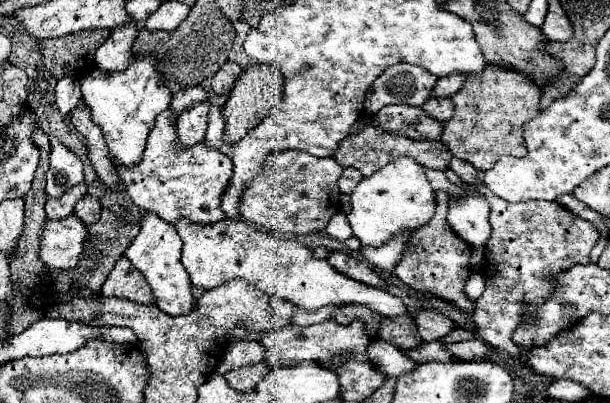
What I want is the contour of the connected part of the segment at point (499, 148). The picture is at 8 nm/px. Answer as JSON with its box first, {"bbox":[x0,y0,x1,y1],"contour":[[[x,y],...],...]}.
{"bbox":[442,66,542,170],"contour":[[[486,66],[482,74],[470,74],[458,94],[452,96],[454,116],[444,124],[442,142],[452,156],[470,162],[478,170],[490,170],[500,156],[524,156],[526,144],[522,126],[540,114],[538,102],[542,92],[532,90],[532,82],[514,70]]]}

